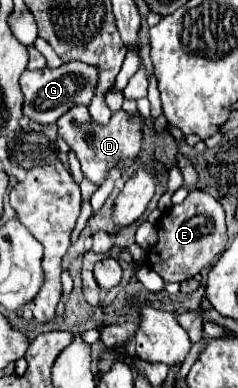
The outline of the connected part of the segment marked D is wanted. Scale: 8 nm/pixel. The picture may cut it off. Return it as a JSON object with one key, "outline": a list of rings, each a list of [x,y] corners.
{"outline":[[[76,105],[68,113],[64,113],[64,117],[60,117],[56,121],[56,125],[58,125],[58,135],[76,153],[76,157],[82,165],[84,177],[100,187],[100,185],[104,185],[104,181],[108,179],[108,175],[114,167],[126,169],[136,159],[140,159],[142,141],[144,141],[144,133],[142,133],[144,121],[146,119],[140,113],[130,115],[126,111],[116,111],[108,125],[92,125],[92,117],[88,113],[88,107],[86,105]]]}

